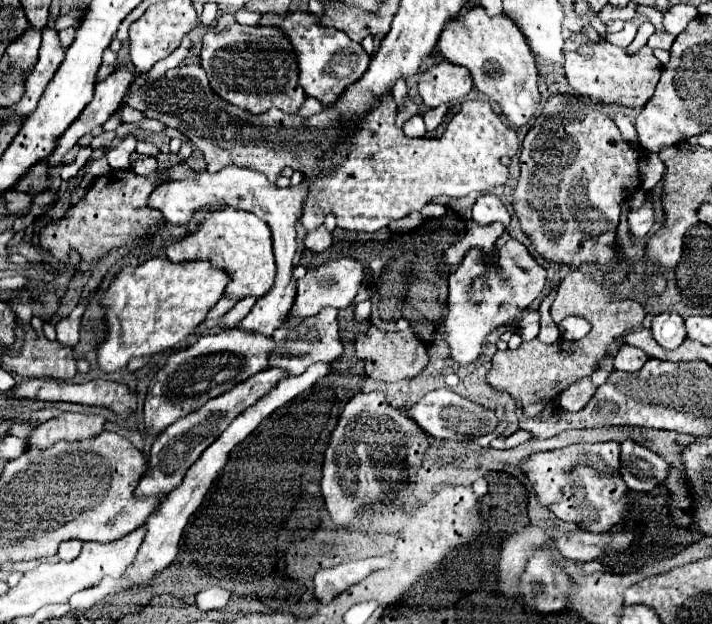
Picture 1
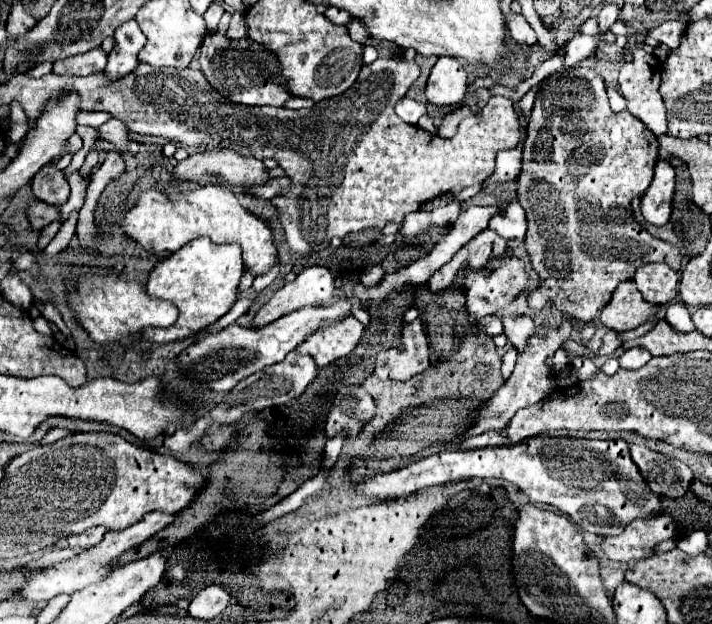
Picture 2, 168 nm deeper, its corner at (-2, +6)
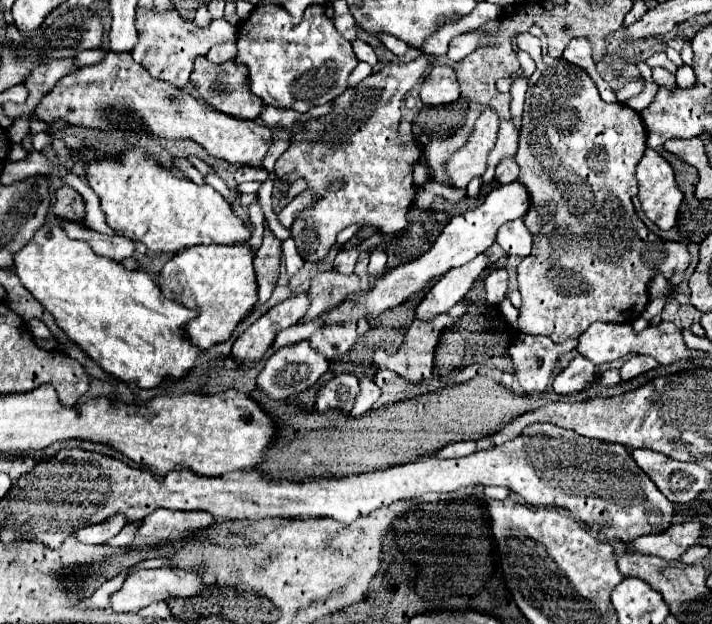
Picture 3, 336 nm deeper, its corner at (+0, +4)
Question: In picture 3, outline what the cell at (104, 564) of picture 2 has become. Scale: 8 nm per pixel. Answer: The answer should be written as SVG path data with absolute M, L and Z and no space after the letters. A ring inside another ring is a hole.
M157 509L149 517L145 517L143 525L139 527L135 539L153 543L153 541L165 541L171 535L197 531L203 527L213 525L215 519L209 513L203 511L171 511L171 509Z

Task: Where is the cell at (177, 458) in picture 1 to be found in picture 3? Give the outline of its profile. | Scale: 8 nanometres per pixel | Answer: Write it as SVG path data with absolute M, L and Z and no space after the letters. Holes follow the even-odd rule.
M301 341L301 343L295 343L293 347L283 347L283 351L275 351L267 359L263 371L259 373L257 385L273 399L287 399L315 385L315 381L327 371L327 367L329 367L329 361L325 361L325 355L317 353L317 349L313 349L309 341Z

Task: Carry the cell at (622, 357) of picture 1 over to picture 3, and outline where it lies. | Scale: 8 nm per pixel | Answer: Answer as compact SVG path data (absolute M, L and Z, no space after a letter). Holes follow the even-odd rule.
M631 355L631 357L625 361L625 365L619 369L619 371L621 371L621 381L635 379L637 375L655 369L657 365L659 365L659 363L657 363L653 357L647 357L647 355Z

